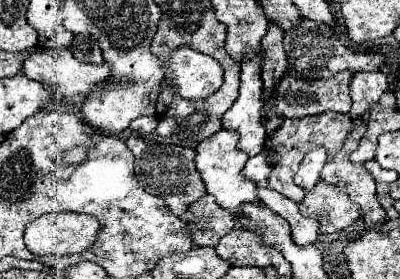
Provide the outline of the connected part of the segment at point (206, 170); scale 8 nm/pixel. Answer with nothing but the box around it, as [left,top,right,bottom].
[195,129,263,217]

